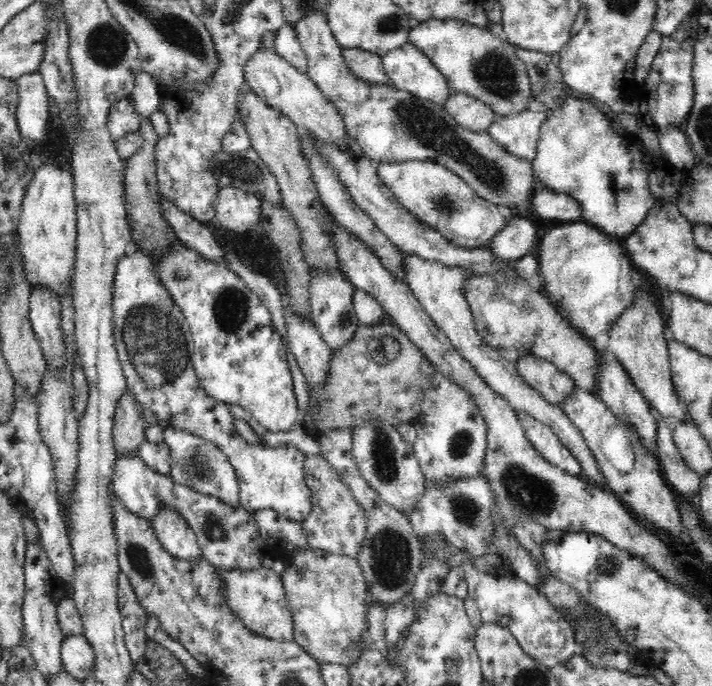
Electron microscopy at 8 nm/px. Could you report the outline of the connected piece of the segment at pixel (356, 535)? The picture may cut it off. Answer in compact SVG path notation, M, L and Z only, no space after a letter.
M306 454L303 469L305 481L313 497L312 510L306 520L301 522L308 547L356 559L367 534L364 509L354 500L350 487L338 476L338 471L332 468L321 454L316 456Z

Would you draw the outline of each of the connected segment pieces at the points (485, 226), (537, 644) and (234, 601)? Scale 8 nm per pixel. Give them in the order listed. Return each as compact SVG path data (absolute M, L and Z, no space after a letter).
M406 160L401 163L379 163L377 172L382 182L394 193L394 198L406 210L416 215L422 223L435 228L446 240L467 249L490 245L491 240L504 226L506 218L500 214L497 204L484 200L461 176L450 169L428 160Z
M472 559L464 560L459 566L466 575L467 596L473 598L480 609L481 622L496 623L507 628L530 658L552 668L580 651L570 622L548 602L543 594L538 592L538 589L518 576L495 576L480 572Z
M262 566L245 571L216 569L230 610L239 616L246 628L270 640L293 640L294 619L280 575L277 575L271 568Z

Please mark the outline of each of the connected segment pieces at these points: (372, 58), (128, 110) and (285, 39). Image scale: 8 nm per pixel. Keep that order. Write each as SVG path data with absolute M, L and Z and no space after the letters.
M344 48L343 58L348 68L372 87L382 87L391 83L386 76L382 57L361 48Z
M129 97L121 98L110 107L107 129L111 137L117 139L128 133L136 133L140 128L141 115L135 110L134 103Z
M286 23L275 32L275 52L301 73L307 74L307 57L301 47L295 28Z

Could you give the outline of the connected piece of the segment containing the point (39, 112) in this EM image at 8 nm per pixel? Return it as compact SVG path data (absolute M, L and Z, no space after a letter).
M39 71L19 76L14 83L18 89L17 125L22 137L40 142L48 126L48 91Z

